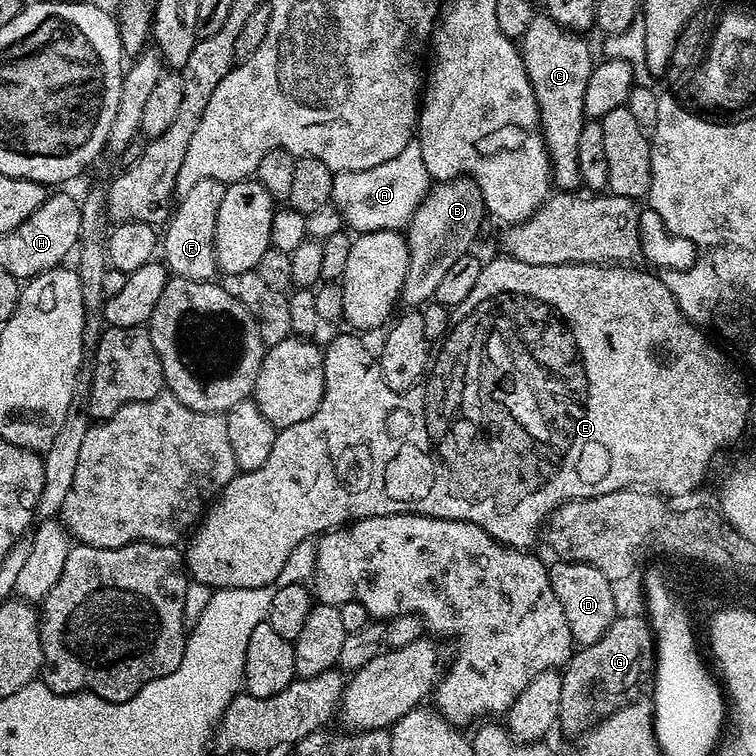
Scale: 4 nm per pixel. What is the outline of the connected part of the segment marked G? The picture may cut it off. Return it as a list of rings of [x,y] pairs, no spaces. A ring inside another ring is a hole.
[[[617,615],[616,620],[606,630],[606,634],[593,644],[583,645],[573,651],[572,659],[562,669],[562,702],[560,703],[559,727],[568,732],[584,734],[605,716],[614,714],[618,709],[625,708],[632,701],[641,699],[644,683],[654,676],[654,661],[656,659],[656,641],[652,625],[643,615]]]

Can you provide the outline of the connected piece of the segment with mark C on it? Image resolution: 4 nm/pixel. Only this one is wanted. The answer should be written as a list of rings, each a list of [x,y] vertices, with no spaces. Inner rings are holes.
[[[546,14],[532,17],[529,28],[519,41],[520,57],[524,60],[526,74],[530,78],[530,86],[534,90],[534,98],[540,111],[540,132],[544,135],[544,145],[548,148],[548,157],[552,159],[552,182],[560,190],[576,190],[581,187],[578,170],[578,134],[582,134],[582,126],[586,123],[584,115],[584,99],[586,86],[592,77],[594,59],[583,35],[569,32],[558,22],[554,22]]]

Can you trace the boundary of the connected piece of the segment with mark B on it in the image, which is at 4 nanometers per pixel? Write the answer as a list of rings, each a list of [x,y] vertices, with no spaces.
[[[464,178],[436,182],[417,206],[406,227],[408,269],[399,299],[408,306],[423,306],[435,297],[438,282],[458,258],[469,255],[472,243],[486,221],[484,196],[475,183]]]

